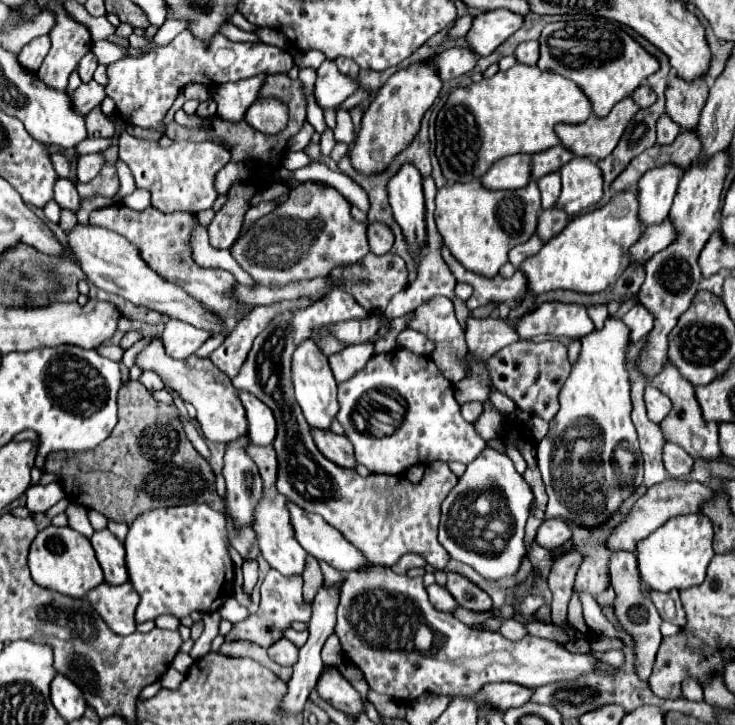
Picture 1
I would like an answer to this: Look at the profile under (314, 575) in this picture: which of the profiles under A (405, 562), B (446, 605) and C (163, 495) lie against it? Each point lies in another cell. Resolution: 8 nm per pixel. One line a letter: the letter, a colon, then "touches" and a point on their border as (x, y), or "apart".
A: apart
B: apart
C: apart

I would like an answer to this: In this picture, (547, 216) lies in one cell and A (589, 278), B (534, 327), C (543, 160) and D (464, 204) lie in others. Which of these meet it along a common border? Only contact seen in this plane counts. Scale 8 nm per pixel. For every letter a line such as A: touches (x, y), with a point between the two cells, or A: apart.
A: touches (558, 233)
B: apart
C: apart
D: touches (537, 221)

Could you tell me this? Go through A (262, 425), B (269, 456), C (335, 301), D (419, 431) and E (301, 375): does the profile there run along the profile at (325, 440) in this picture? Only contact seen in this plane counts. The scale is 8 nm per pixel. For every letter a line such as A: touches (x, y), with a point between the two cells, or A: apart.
A: apart
B: apart
C: touches (324, 455)
D: touches (353, 447)
E: touches (319, 429)

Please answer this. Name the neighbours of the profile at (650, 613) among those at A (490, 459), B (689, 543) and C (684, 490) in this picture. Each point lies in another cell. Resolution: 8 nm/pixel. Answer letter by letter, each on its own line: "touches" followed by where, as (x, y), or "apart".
A: apart
B: touches (638, 569)
C: touches (624, 550)

